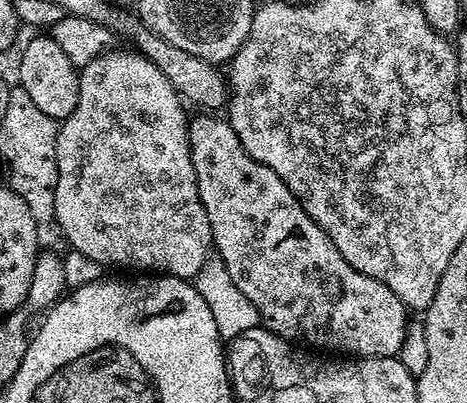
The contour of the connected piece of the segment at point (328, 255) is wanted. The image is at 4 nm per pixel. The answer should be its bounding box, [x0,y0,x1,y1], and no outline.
[189,115,407,358]

